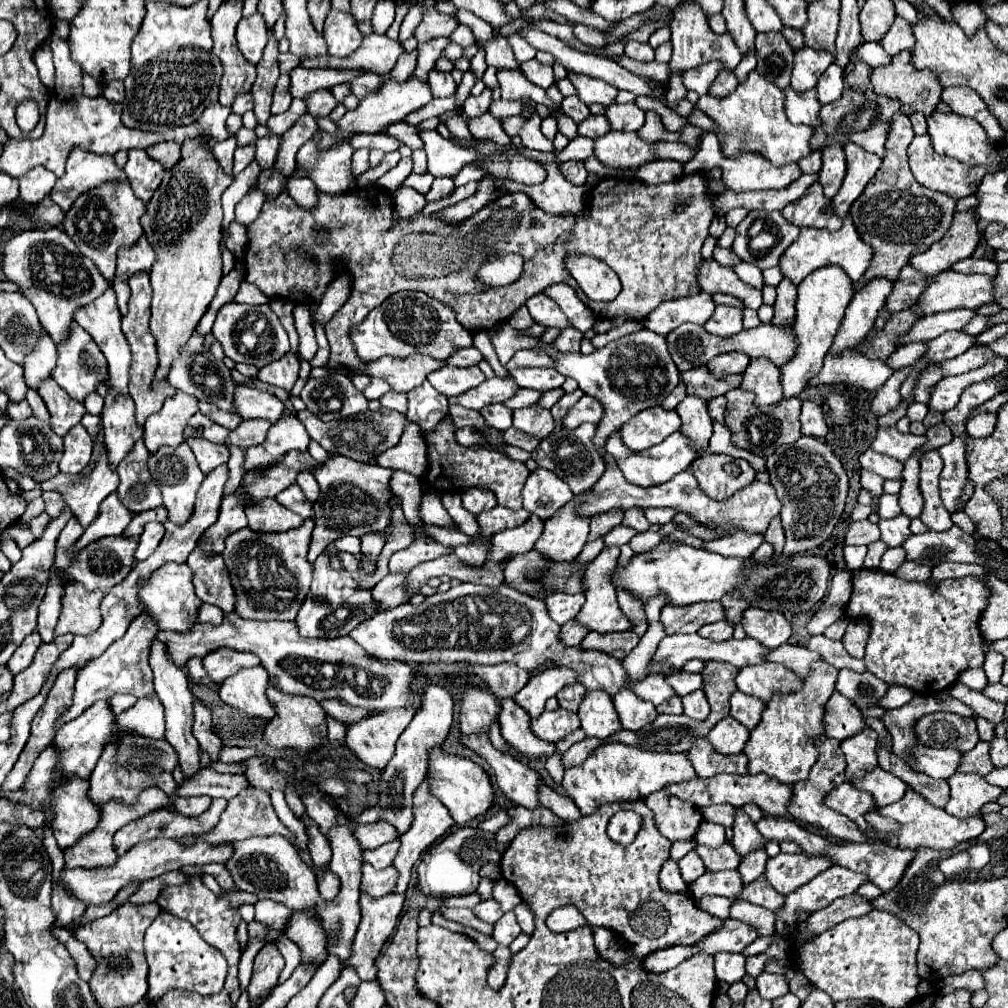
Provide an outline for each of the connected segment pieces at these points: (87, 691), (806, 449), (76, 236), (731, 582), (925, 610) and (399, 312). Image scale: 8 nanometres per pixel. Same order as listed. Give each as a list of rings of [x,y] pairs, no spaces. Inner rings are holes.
[[[143,612],[141,616],[137,616],[131,622],[131,626],[127,628],[123,638],[113,642],[113,646],[109,646],[99,658],[89,660],[89,664],[85,664],[81,668],[81,672],[77,674],[77,686],[73,692],[73,702],[57,718],[55,728],[61,728],[65,722],[79,718],[85,712],[85,708],[93,706],[93,702],[107,700],[107,698],[115,696],[117,692],[127,692],[127,694],[133,694],[137,698],[153,694],[153,674],[151,674],[147,660],[149,660],[149,640],[153,640],[155,634],[157,634],[157,626],[153,624],[153,620],[149,620],[149,614]]]
[[[801,436],[797,442],[783,444],[769,454],[767,474],[771,486],[777,490],[777,496],[783,502],[781,520],[787,538],[783,556],[801,554],[823,544],[843,514],[849,488],[847,474],[831,446],[819,438]]]
[[[111,180],[107,184],[91,188],[89,192],[83,192],[65,212],[63,228],[75,240],[81,254],[91,258],[97,264],[99,272],[111,282],[115,276],[117,250],[133,246],[143,234],[139,218],[145,214],[145,208],[147,206],[133,194],[129,180]]]
[[[667,536],[649,552],[635,554],[625,566],[615,566],[611,584],[623,588],[643,606],[655,598],[665,596],[671,606],[689,606],[703,600],[721,600],[733,586],[741,586],[741,558],[723,558],[713,552],[703,552],[683,542],[669,542]]]
[[[855,570],[853,576],[853,594],[845,606],[845,614],[851,620],[867,620],[871,626],[867,648],[865,648],[865,666],[877,678],[887,684],[907,686],[915,692],[941,692],[953,686],[965,670],[981,668],[985,662],[983,636],[979,632],[979,616],[987,606],[989,590],[971,576],[957,580],[943,580],[937,588],[929,588],[927,582],[909,582],[899,576],[881,572],[881,570]]]
[[[397,292],[389,296],[351,332],[351,338],[357,354],[367,362],[379,360],[381,356],[407,358],[413,354],[445,360],[453,352],[469,348],[473,342],[473,334],[455,318],[455,310],[423,292]]]

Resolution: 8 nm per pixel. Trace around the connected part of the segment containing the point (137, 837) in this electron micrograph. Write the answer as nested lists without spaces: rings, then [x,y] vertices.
[[[215,798],[213,804],[201,818],[189,818],[183,814],[169,814],[167,810],[153,810],[143,818],[137,818],[129,822],[127,826],[119,828],[113,834],[113,846],[119,856],[127,854],[135,844],[145,840],[157,840],[157,838],[177,838],[185,836],[189,832],[201,834],[213,828],[219,822],[219,816],[227,808],[227,800]]]

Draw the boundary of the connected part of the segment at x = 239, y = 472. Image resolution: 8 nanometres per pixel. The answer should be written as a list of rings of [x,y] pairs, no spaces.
[[[229,446],[229,454],[231,454],[231,458],[229,458],[229,462],[227,462],[227,466],[229,466],[229,480],[227,480],[227,484],[225,484],[225,496],[229,494],[229,492],[233,492],[233,490],[237,490],[237,486],[241,484],[241,478],[243,478],[243,464],[245,464],[245,448],[241,448],[241,446]]]

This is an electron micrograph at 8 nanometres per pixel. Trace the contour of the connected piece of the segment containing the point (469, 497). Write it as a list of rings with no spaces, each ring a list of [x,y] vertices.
[[[467,488],[465,492],[461,492],[461,500],[463,500],[463,508],[469,510],[471,514],[497,506],[493,492],[483,490],[483,488]]]

